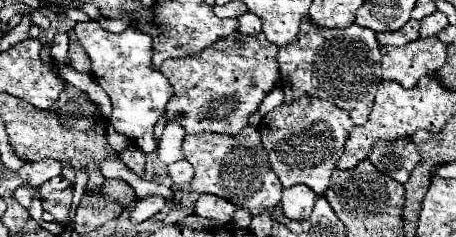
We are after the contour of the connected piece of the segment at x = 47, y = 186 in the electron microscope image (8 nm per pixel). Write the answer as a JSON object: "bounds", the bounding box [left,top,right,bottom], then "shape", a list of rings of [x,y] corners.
{"bounds":[39,176,71,196],"shape":[[[55,176],[55,178],[51,178],[49,182],[45,182],[39,190],[41,190],[41,196],[47,196],[49,192],[65,190],[65,188],[71,188],[71,182],[69,182],[65,176]]]}

